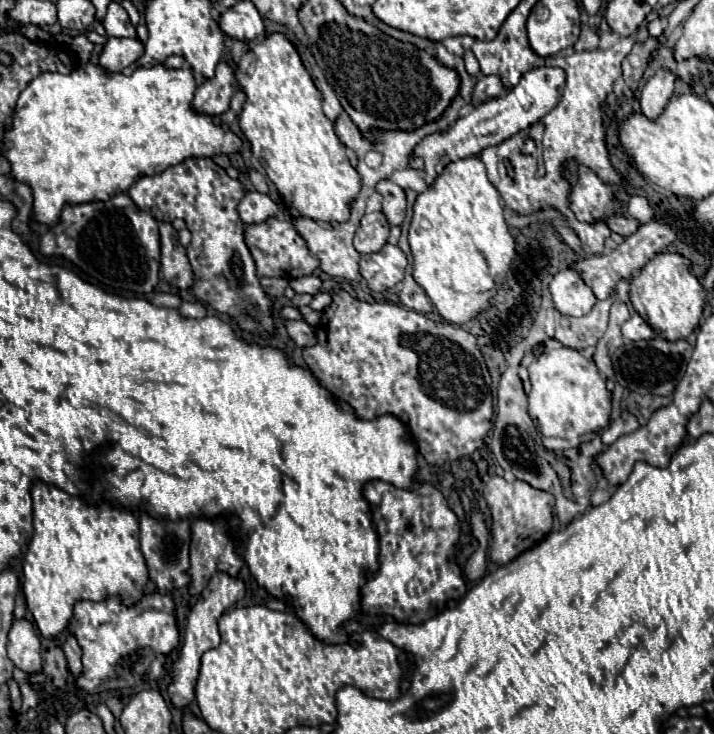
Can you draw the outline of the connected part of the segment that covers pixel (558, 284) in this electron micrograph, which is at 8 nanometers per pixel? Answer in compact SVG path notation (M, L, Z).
M571 267L559 271L549 283L549 293L553 305L559 313L571 317L583 317L591 311L593 303L597 303L593 291L581 283L581 277Z

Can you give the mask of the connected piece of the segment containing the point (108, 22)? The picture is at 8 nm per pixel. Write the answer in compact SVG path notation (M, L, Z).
M115 1L109 5L109 11L103 19L103 27L105 27L109 37L133 37L133 39L137 39L137 31L129 21L127 11Z

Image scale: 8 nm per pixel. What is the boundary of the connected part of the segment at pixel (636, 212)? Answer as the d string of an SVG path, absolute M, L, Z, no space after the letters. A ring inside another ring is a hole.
M631 197L627 203L627 213L629 217L639 219L641 223L647 223L653 219L653 209L645 197Z

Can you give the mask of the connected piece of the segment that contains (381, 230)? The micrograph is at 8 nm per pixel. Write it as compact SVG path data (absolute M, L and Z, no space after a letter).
M371 213L361 219L361 227L355 233L353 247L365 255L365 253L377 253L383 249L389 237L389 223L385 223L385 215Z

